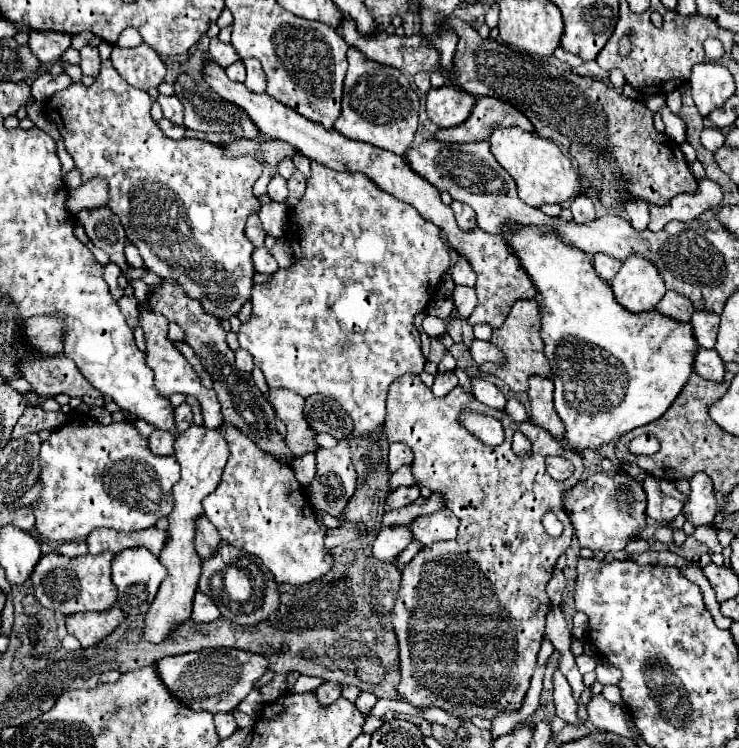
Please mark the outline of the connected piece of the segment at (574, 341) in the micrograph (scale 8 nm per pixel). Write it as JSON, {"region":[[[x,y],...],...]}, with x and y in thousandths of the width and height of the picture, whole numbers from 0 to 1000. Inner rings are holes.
{"region":[[[682,301],[677,306],[693,341],[701,344],[706,360],[720,373],[731,394],[731,451],[736,453],[736,475],[747,491],[744,507],[750,512],[750,541],[752,552],[766,568],[766,592],[785,603],[806,600],[861,571],[896,557],[920,528],[936,499],[945,459],[939,453],[934,429],[917,432],[915,426],[893,421],[890,416],[855,418],[844,413],[834,402],[825,378],[820,378],[804,362],[801,344],[755,320],[752,309],[731,309],[723,301]]]}

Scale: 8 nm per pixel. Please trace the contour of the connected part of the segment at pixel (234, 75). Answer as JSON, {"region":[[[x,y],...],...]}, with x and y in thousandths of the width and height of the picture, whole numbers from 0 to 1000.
{"region":[[[327,82],[314,84],[314,87],[306,92],[306,100],[309,100],[314,108],[330,108],[330,100],[333,100],[330,84],[327,84]]]}

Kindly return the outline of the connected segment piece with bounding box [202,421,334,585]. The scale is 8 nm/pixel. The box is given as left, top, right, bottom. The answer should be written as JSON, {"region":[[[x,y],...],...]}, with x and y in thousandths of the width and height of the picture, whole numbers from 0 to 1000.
{"region":[[[300,563],[295,576],[311,595],[311,614],[300,646],[273,670],[281,697],[309,729],[355,747],[376,782],[417,782],[441,769],[452,758],[449,737],[438,729],[444,705],[430,699],[395,624],[357,606],[309,563]]]}

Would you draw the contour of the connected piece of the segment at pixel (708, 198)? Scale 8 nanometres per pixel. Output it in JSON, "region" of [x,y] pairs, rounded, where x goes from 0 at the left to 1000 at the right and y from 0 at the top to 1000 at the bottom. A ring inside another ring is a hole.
{"region":[[[961,239],[945,242],[945,255],[936,261],[915,261],[904,274],[880,274],[880,309],[893,309],[904,295],[936,295],[953,282],[974,271],[977,255]]]}

